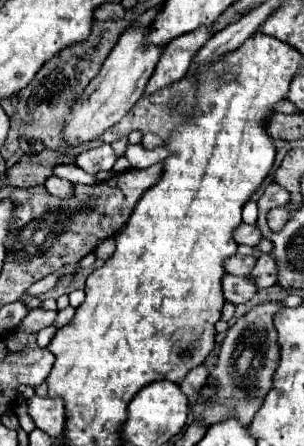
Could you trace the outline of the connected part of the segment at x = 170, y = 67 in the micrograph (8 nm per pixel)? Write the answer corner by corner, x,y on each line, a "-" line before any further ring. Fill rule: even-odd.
198,28
194,32
182,34
180,38
174,38
166,44
166,50
162,50
162,58
158,60
158,66
154,68
154,74
150,82
146,84
144,94
154,94
160,88
170,86
172,82
178,82
186,76
186,70
196,56
196,52
206,44
210,28

